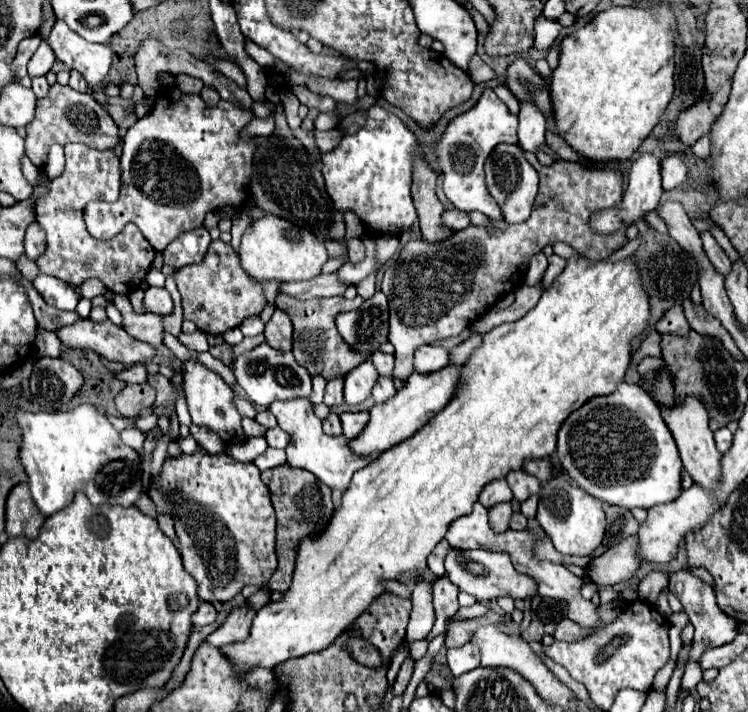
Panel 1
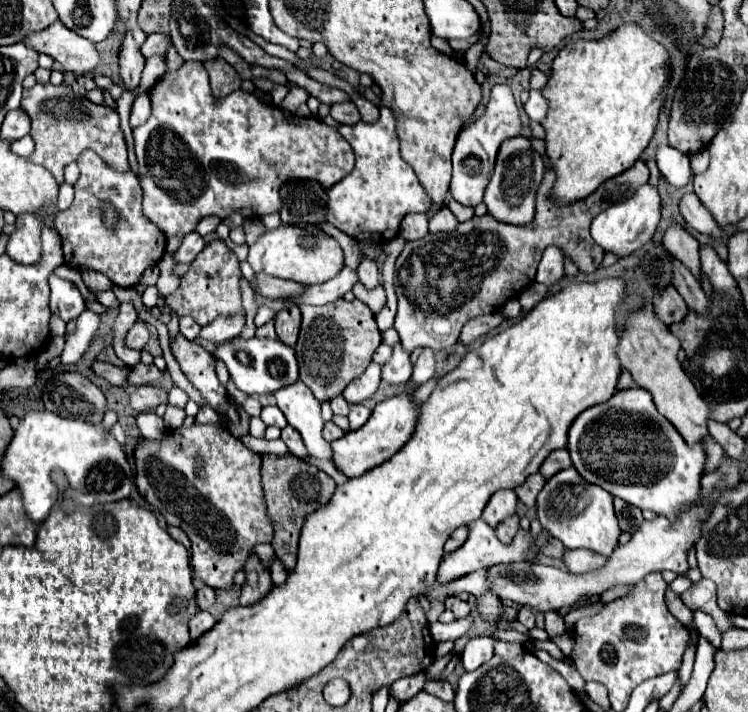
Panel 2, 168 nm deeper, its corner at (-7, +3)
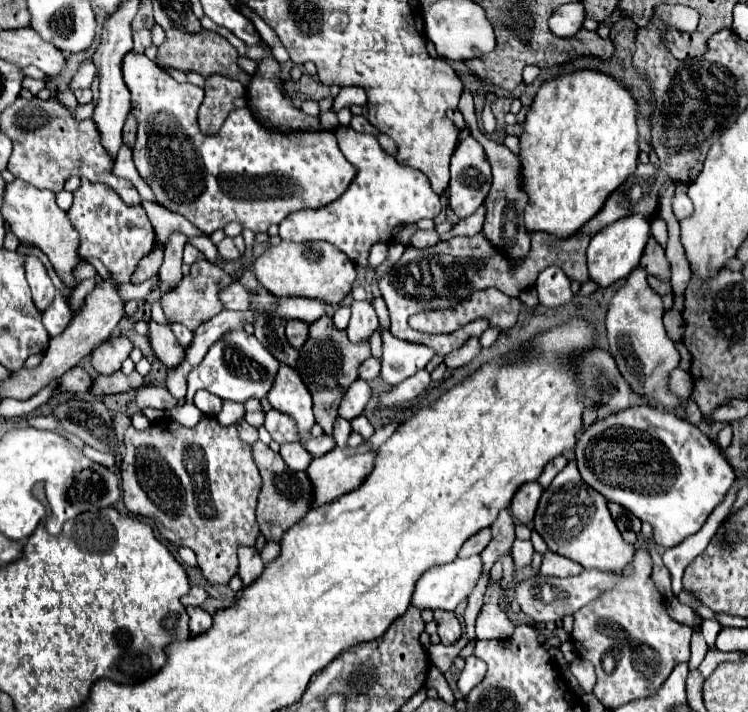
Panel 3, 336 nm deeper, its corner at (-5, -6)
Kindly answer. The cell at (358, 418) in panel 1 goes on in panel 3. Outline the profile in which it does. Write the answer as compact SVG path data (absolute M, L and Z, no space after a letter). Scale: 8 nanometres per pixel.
M366 416L354 418L354 420L352 420L352 430L358 432L364 440L368 440L368 438L374 434L374 428L372 428L372 424L366 420Z

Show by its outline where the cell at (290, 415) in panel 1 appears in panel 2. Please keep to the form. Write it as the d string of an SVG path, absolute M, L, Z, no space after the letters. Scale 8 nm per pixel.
M296 381L284 389L278 389L274 397L288 423L300 431L308 455L330 461L332 449L330 443L326 443L322 437L324 421L320 417L320 403L312 397L312 391L302 381Z

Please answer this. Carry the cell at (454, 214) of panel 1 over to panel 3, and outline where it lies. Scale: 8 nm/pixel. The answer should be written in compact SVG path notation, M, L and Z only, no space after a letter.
M432 228L432 230L418 230L412 240L410 246L418 246L418 248L426 248L426 246L434 246L440 242L440 234Z

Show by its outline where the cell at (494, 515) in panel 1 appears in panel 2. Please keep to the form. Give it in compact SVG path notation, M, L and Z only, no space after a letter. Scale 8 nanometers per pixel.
M512 515L512 519L508 519L508 521L504 521L504 523L498 525L496 537L498 537L504 545L510 545L512 539L514 539L514 535L516 535L516 531L518 531L518 515Z

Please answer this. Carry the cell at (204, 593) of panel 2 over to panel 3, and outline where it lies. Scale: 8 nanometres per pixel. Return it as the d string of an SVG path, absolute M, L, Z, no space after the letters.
M192 586L190 592L182 598L182 604L184 604L184 606L202 606L202 604L206 602L206 598L208 598L208 594L206 594L204 588Z

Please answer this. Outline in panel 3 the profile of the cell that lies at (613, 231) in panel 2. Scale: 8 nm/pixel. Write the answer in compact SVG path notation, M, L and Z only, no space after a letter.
M632 214L602 228L588 246L588 272L598 286L610 286L612 282L626 278L640 264L640 256L650 238L650 220L642 214Z

